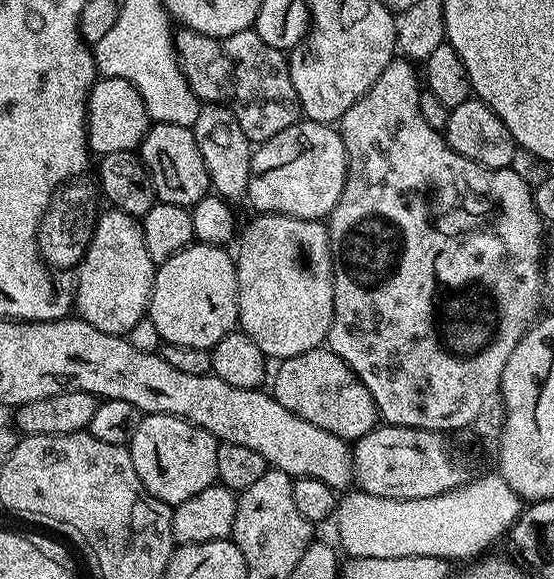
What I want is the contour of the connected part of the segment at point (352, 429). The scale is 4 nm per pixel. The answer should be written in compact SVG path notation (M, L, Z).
M319 347L285 358L279 365L282 366L278 374L272 377L272 396L284 407L288 407L288 411L300 415L300 419L308 419L308 423L316 423L316 427L324 427L324 431L343 439L362 437L379 424L380 412L374 396L329 348Z

